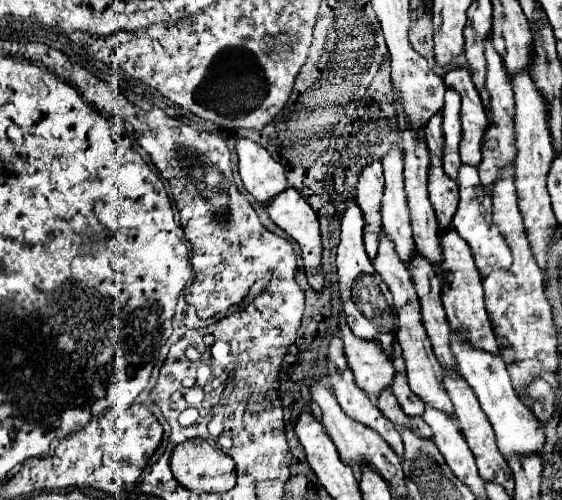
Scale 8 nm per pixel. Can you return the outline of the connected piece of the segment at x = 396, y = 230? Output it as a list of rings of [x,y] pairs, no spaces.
[[[394,145],[386,157],[384,165],[384,197],[382,197],[382,227],[388,237],[396,243],[396,253],[406,263],[414,253],[414,239],[410,229],[410,217],[404,195],[404,177],[402,177],[402,153],[398,145]]]

